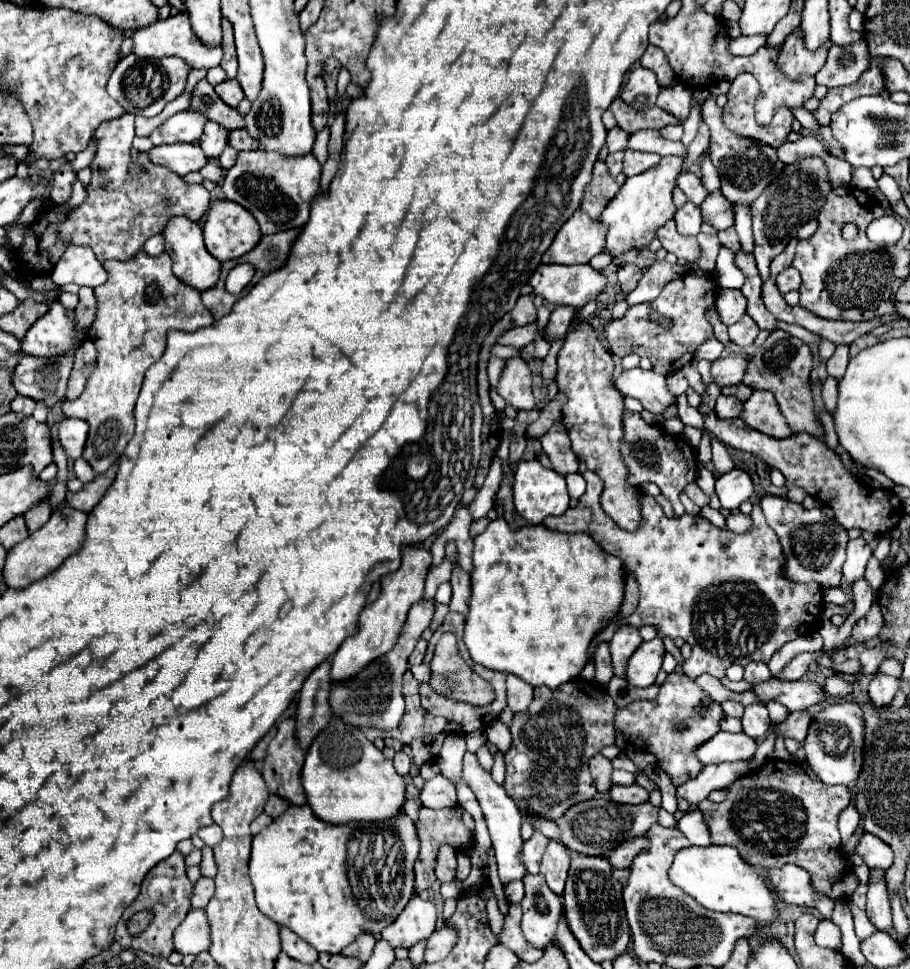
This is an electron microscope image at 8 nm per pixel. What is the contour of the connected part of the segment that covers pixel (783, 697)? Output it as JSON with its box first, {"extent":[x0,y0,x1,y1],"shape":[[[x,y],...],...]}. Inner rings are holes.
{"extent":[756,678,826,712],"shape":[[[770,678],[768,682],[756,684],[756,694],[762,698],[762,702],[768,700],[780,700],[790,712],[806,710],[810,706],[818,706],[826,702],[824,688],[810,680],[796,680],[796,682],[784,682]]]}

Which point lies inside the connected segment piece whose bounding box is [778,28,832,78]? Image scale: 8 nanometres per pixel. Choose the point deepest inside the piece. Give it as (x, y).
(795, 60)

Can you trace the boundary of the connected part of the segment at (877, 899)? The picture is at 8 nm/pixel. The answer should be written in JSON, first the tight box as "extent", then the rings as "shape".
{"extent":[868,882,892,932],"shape":[[[870,882],[868,884],[868,918],[876,926],[876,930],[890,932],[892,930],[892,910],[886,894],[884,882]]]}

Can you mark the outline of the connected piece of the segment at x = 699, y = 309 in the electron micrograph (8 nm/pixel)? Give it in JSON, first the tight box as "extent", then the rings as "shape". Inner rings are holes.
{"extent":[604,274,718,376],"shape":[[[684,274],[672,282],[666,284],[662,294],[648,304],[636,304],[630,306],[626,316],[620,320],[610,320],[604,326],[604,336],[610,344],[610,352],[624,358],[626,354],[638,354],[646,356],[652,362],[652,370],[660,372],[662,376],[670,376],[672,372],[680,370],[684,364],[688,364],[694,358],[696,348],[712,338],[712,324],[706,318],[706,308],[714,304],[716,300],[718,282],[712,276],[694,276]],[[650,310],[658,310],[660,314],[672,318],[672,328],[662,330],[662,326],[648,320]]]}

